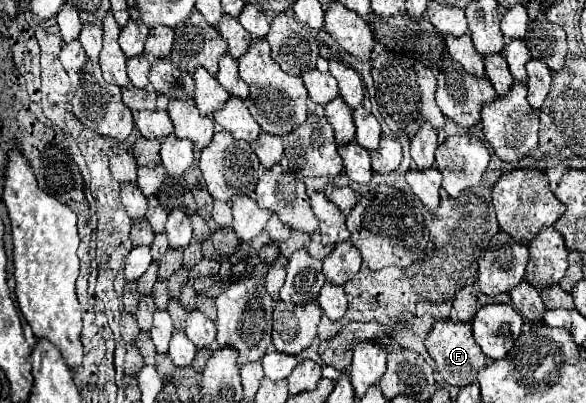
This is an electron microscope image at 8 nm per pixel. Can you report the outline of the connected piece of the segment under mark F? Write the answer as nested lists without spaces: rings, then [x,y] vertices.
[[[437,319],[433,323],[433,329],[429,331],[429,335],[425,339],[425,347],[427,347],[429,355],[433,357],[441,377],[449,385],[455,385],[455,387],[463,387],[463,385],[475,383],[479,369],[483,369],[487,365],[487,357],[483,355],[481,347],[473,339],[471,323],[451,321],[451,319]]]

